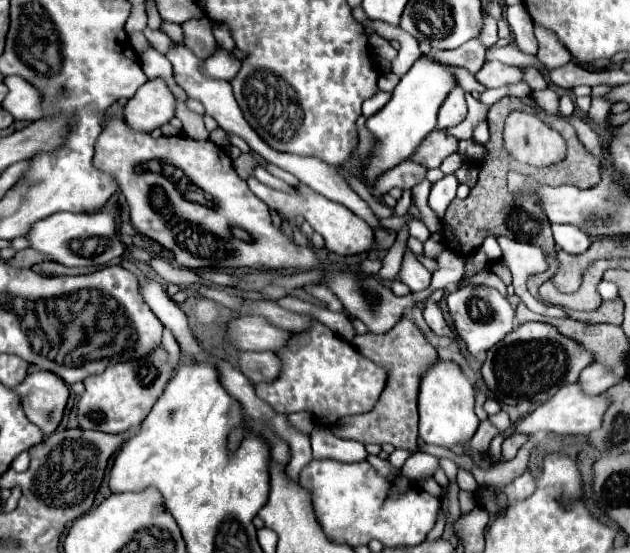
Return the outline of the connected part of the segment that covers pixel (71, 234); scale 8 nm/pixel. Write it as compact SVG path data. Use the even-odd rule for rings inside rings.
M104 209L102 211L96 211L96 213L54 213L46 219L40 219L36 223L32 223L30 231L24 235L30 243L30 249L42 253L44 257L48 257L50 261L54 263L60 263L60 265L68 265L68 267L74 267L74 265L98 265L98 263L110 263L114 259L118 259L122 253L124 253L124 245L120 243L118 239L118 233L116 233L116 221L110 213L106 213ZM86 239L98 239L98 249L94 251L92 257L82 257L80 253L74 253L70 249L70 243L72 241L86 241Z

